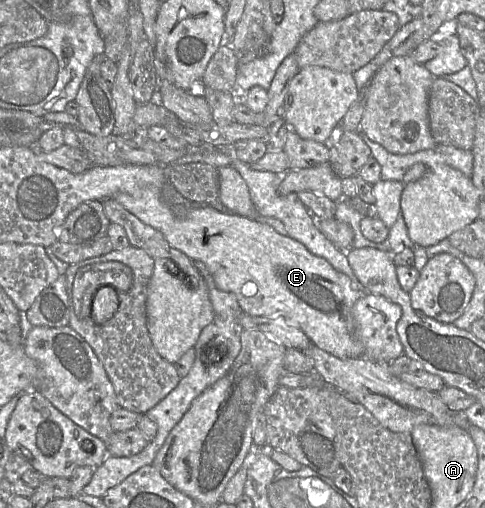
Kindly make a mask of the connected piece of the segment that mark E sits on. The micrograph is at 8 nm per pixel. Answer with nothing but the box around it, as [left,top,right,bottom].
[113,163,365,359]

